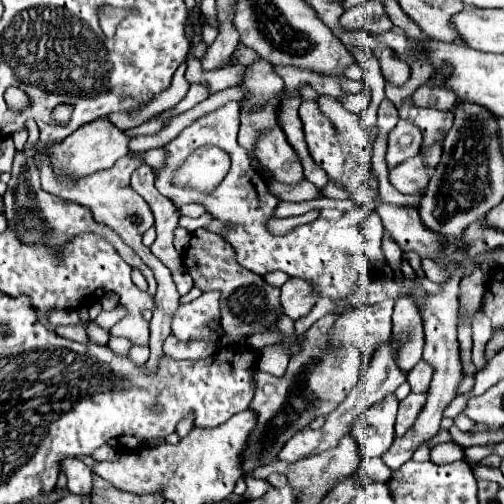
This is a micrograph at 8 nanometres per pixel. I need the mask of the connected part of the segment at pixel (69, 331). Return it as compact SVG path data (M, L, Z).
M60 326L56 329L56 333L64 338L76 341L79 343L88 342L84 326Z

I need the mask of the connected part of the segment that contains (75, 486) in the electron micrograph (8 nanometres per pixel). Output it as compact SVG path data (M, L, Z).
M66 458L66 462L62 464L62 470L66 472L66 478L68 478L68 490L72 494L78 494L78 496L86 496L92 492L92 470L76 460L76 458Z

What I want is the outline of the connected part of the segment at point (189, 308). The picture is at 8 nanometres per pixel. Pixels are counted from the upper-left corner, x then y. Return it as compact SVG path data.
M208 292L190 304L184 304L172 316L172 334L180 340L218 340L214 324L220 324L220 294Z

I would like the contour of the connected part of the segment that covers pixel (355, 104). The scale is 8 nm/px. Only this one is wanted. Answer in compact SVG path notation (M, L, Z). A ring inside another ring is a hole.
M354 94L342 98L342 106L344 106L348 112L356 114L356 116L360 116L360 114L364 112L364 108L366 108L368 102L370 102L370 98L358 98L358 96L354 96Z

